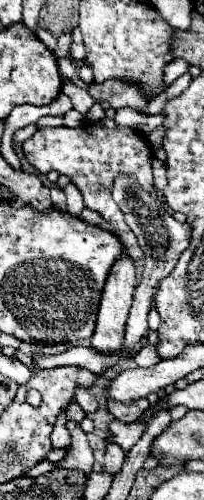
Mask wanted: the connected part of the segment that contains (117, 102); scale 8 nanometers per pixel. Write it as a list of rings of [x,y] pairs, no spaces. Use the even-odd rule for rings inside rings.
[[[109,79],[107,83],[91,83],[89,93],[95,101],[105,101],[107,107],[121,109],[131,107],[135,111],[143,111],[149,103],[149,97],[131,83],[117,83],[117,79]]]

